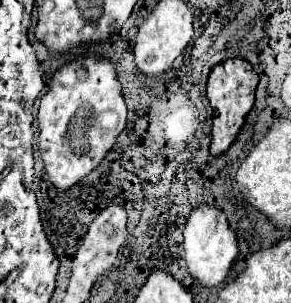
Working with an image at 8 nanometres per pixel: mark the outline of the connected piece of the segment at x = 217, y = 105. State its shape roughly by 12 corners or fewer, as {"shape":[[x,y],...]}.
{"shape":[[245,59],[213,67],[211,155],[237,139],[259,75]]}

